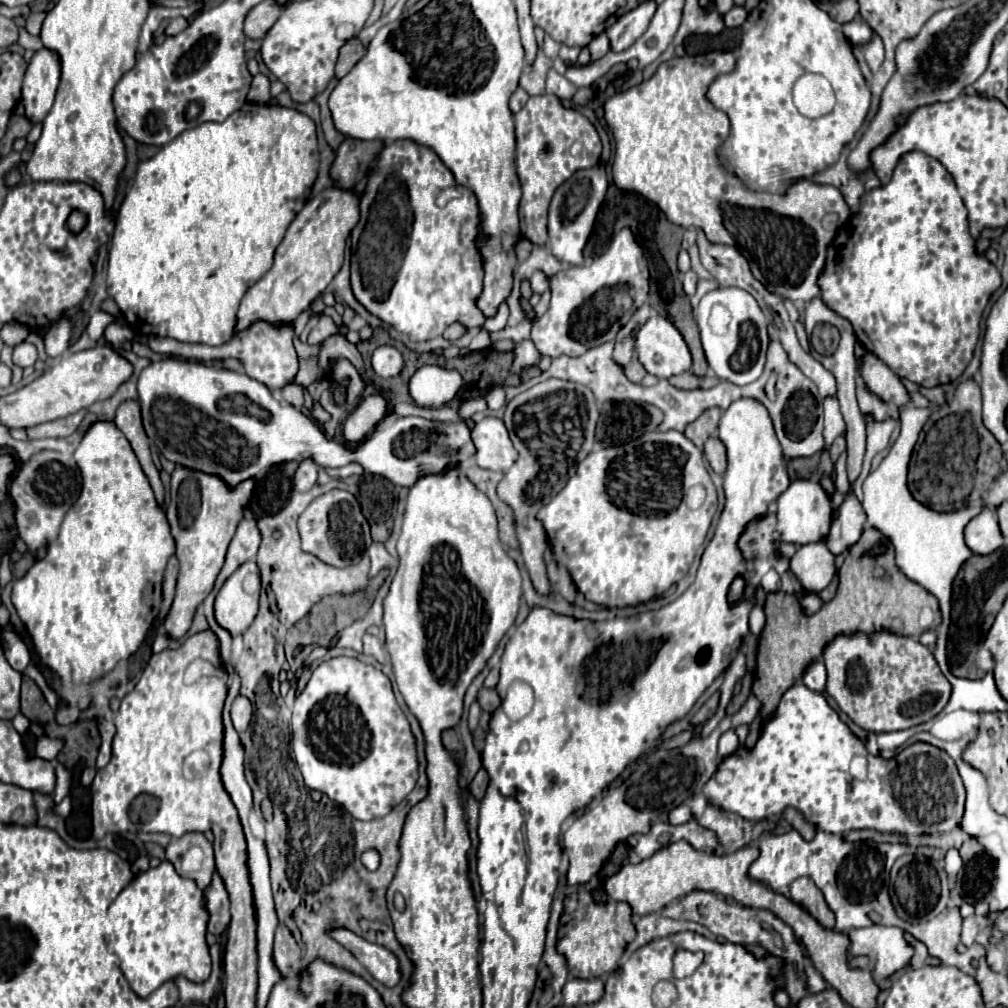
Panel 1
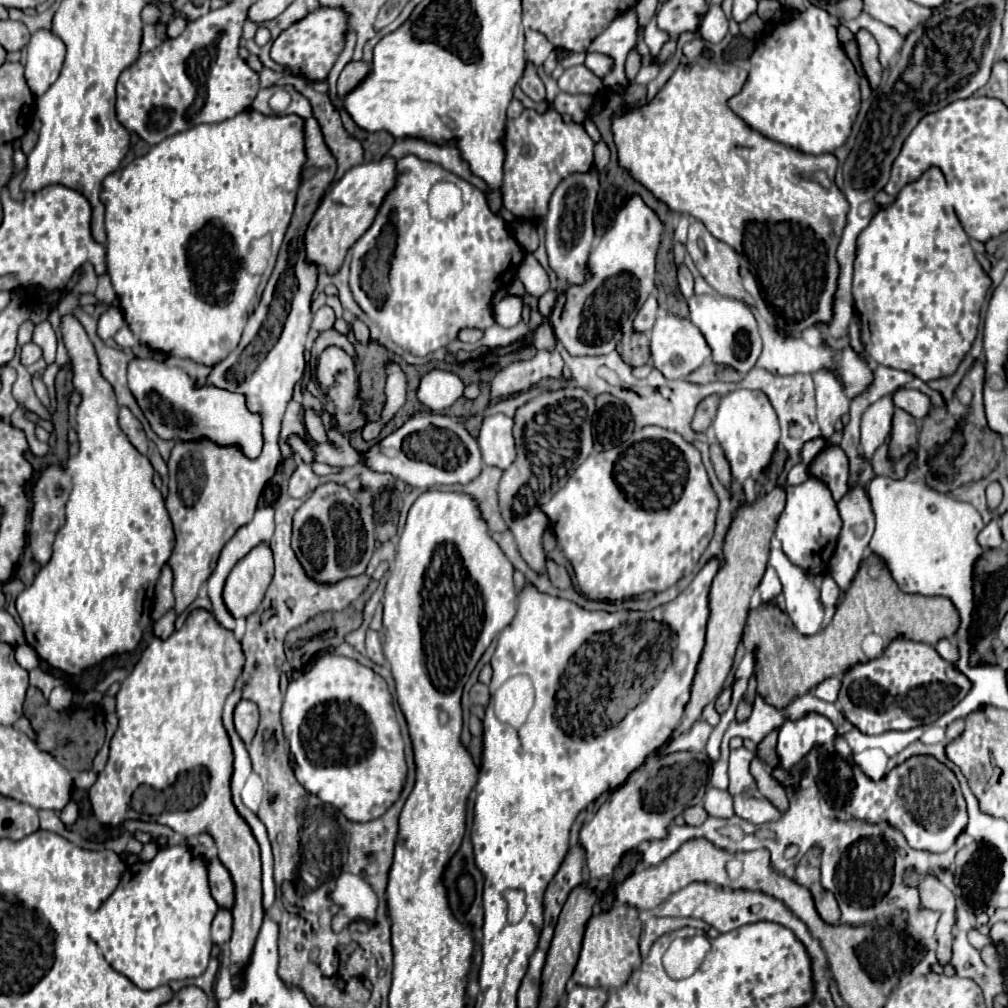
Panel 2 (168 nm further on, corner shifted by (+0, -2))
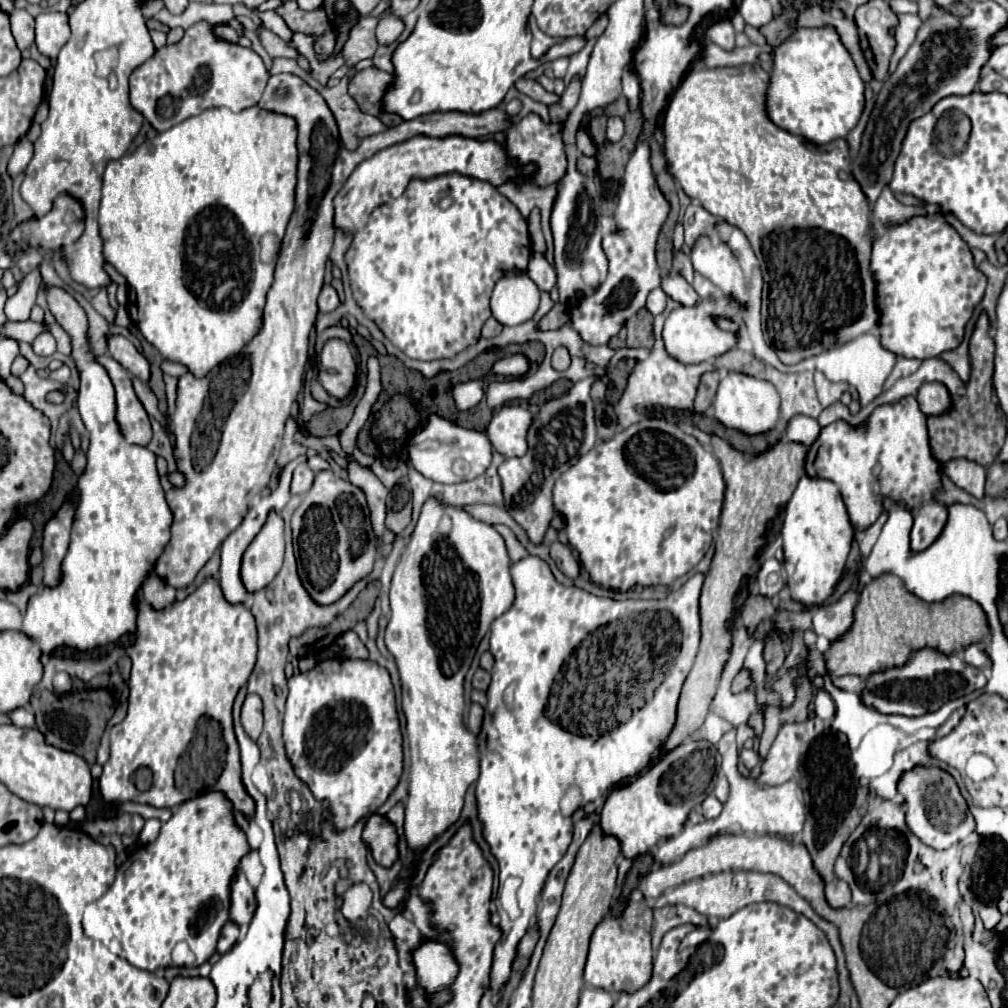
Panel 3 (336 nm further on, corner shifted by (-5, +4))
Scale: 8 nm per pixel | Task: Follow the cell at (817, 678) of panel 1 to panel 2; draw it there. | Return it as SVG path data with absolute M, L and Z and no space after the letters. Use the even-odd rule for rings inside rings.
M832 676L832 678L826 678L820 686L816 686L814 692L818 698L822 698L826 702L836 702L840 686L842 686L842 680L838 676Z

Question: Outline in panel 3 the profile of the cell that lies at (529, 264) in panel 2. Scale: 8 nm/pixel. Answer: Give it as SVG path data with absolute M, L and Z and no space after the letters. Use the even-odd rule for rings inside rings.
M539 252L531 254L529 266L527 266L527 276L537 284L539 290L545 290L545 292L549 292L555 286L555 282L557 282L553 266Z

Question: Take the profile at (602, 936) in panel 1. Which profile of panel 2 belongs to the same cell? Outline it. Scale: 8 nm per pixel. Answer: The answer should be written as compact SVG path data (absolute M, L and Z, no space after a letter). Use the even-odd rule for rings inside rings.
M616 904L610 912L602 912L590 918L582 942L580 960L576 964L572 980L580 986L598 986L606 990L618 990L634 970L640 968L640 938L642 922L638 918L638 910L630 904Z

